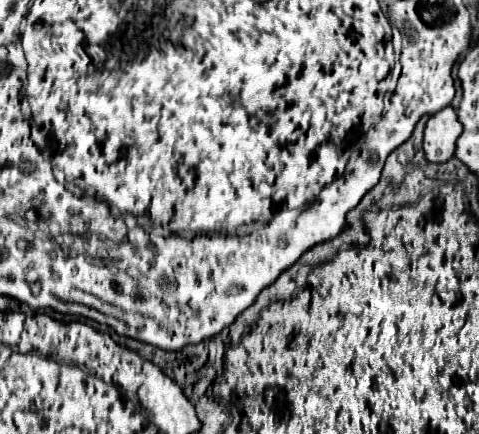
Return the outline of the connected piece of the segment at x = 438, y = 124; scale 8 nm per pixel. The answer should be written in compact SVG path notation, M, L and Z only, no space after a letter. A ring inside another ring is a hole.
M443 108L435 112L427 126L423 136L423 152L425 160L433 164L443 164L453 156L455 140L461 136L463 126L459 124L453 108Z

